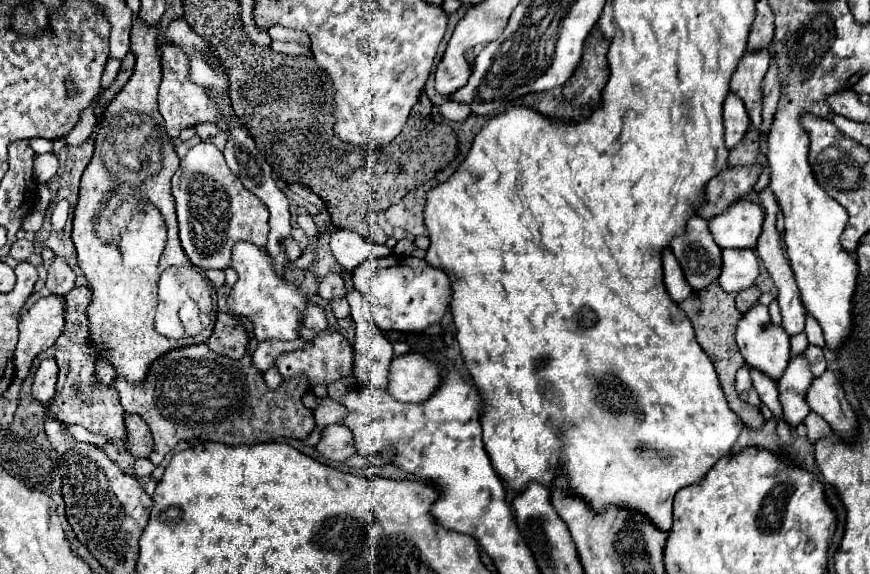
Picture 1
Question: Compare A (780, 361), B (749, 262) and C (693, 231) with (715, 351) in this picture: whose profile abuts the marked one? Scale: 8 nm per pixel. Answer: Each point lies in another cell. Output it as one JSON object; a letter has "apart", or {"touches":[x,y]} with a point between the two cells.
{"A":{"touches":[735,340]},"B":{"touches":[724,289]},"C":{"touches":[705,286]}}

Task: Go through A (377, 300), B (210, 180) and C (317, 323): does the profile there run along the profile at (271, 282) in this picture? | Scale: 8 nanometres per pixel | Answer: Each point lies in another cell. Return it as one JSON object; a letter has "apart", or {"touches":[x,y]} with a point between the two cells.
{"A":"apart","B":{"touches":[244,241]},"C":{"touches":[300,321]}}

